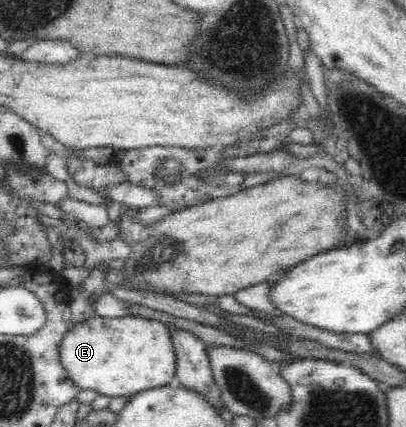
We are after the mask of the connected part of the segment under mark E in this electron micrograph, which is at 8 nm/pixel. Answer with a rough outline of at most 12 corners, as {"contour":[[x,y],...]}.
{"contour":[[71,322],[59,362],[79,389],[130,397],[173,384],[165,323]]}

